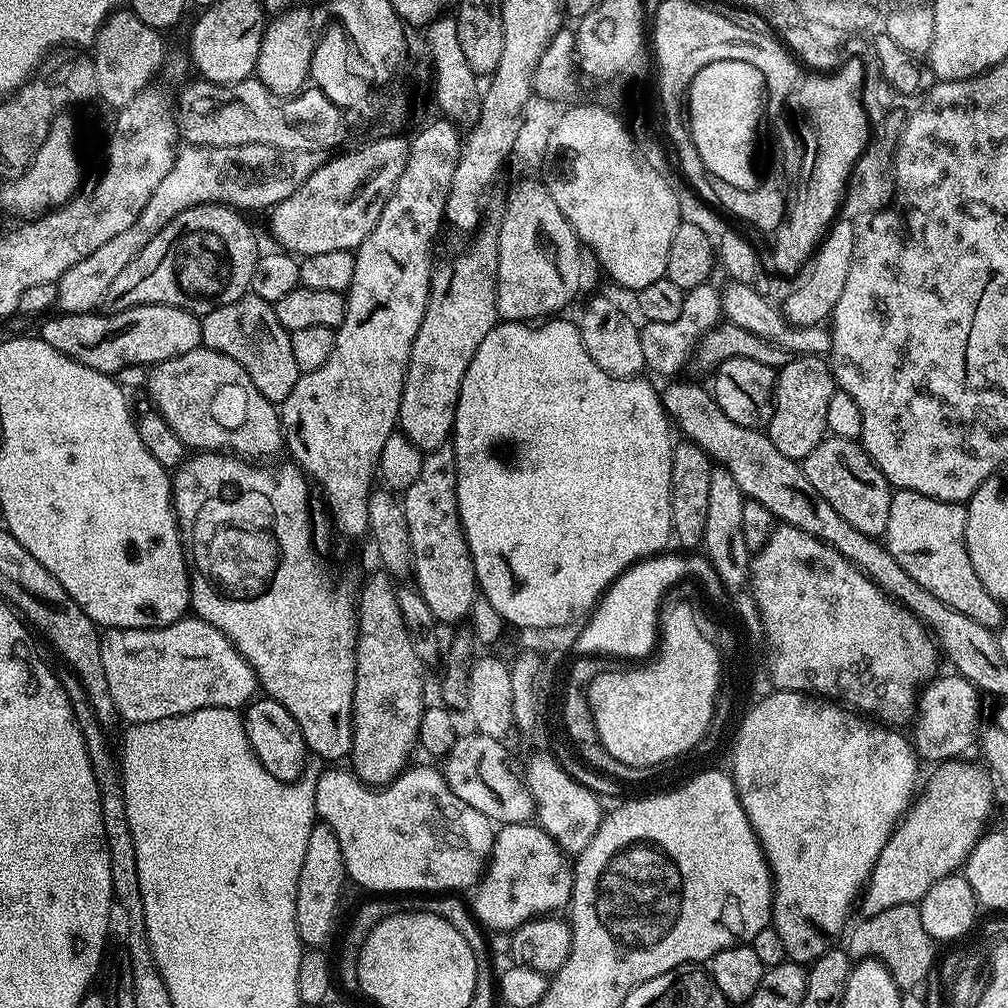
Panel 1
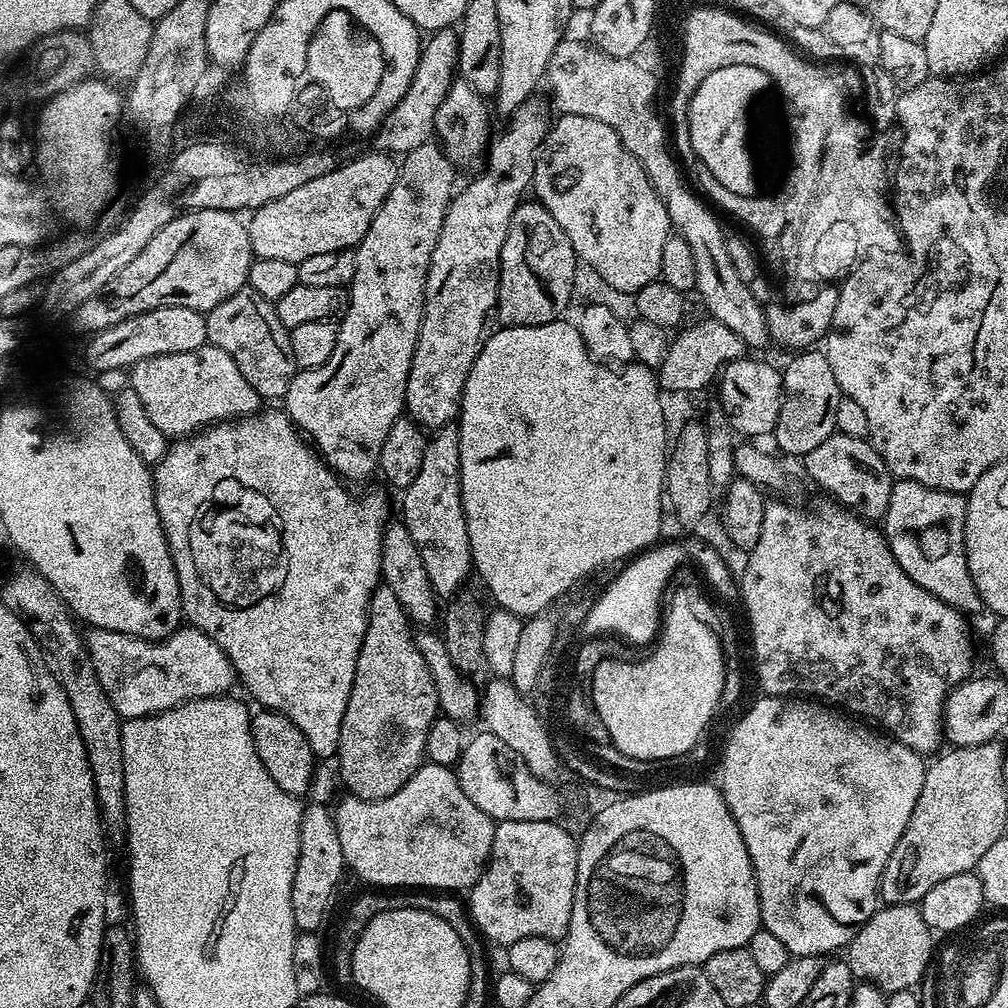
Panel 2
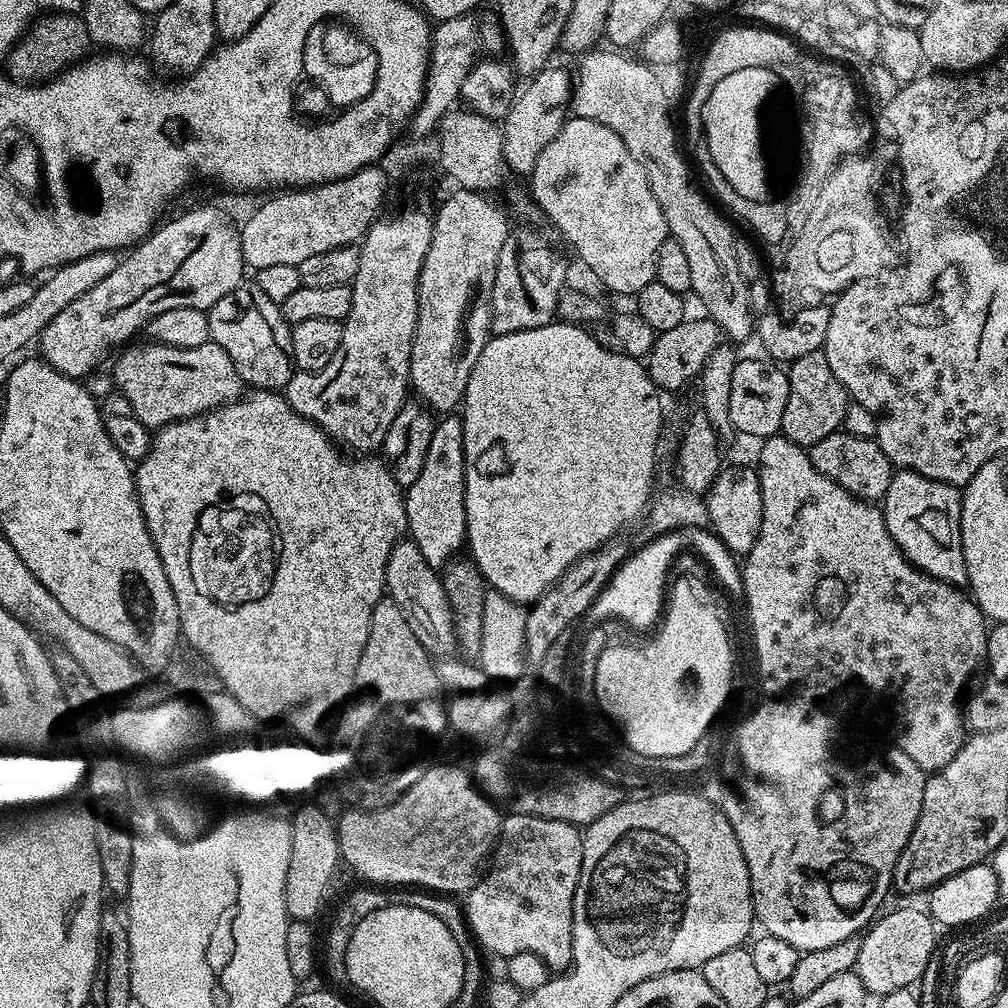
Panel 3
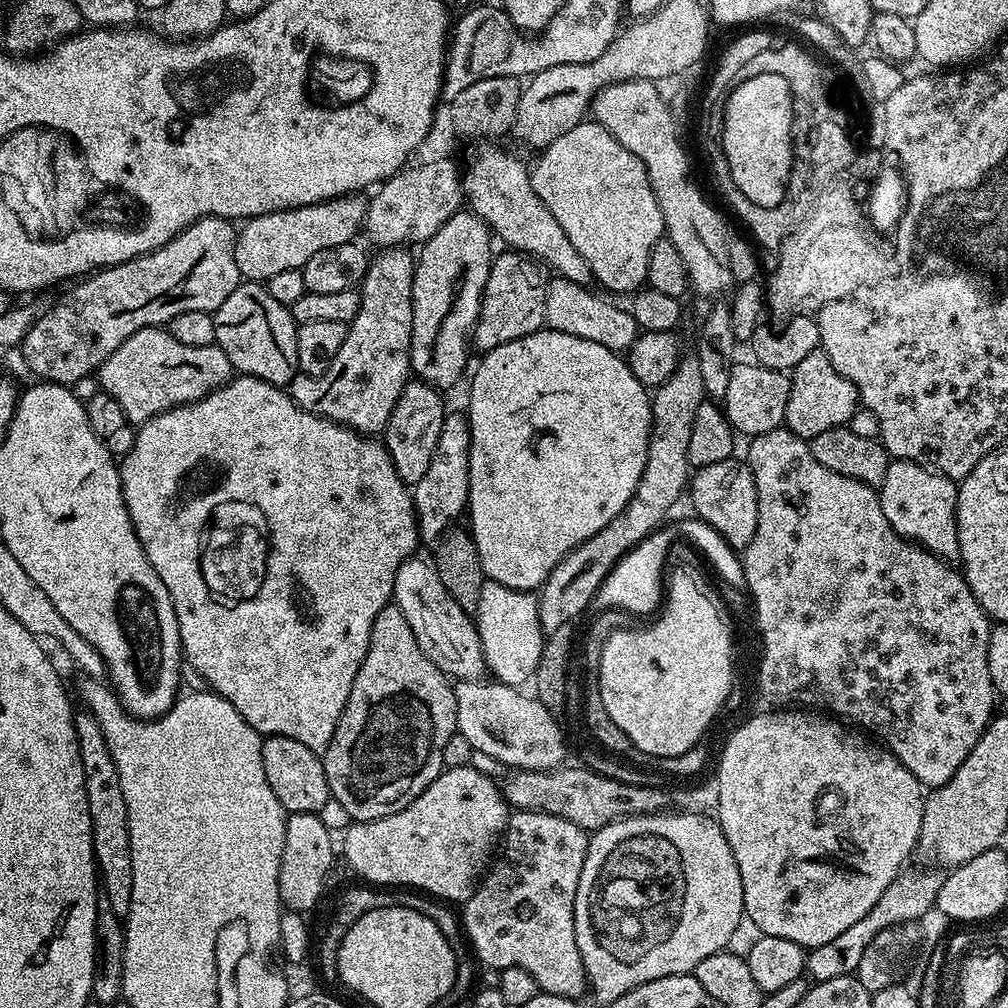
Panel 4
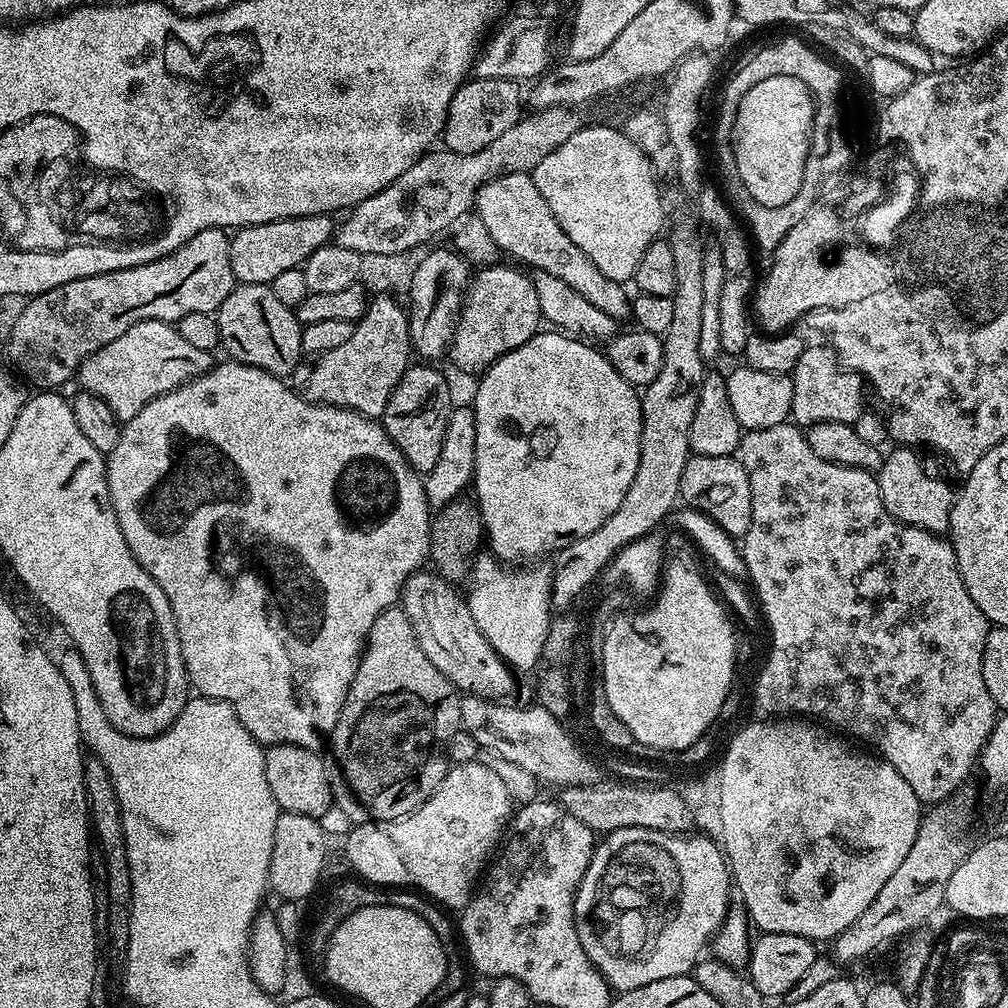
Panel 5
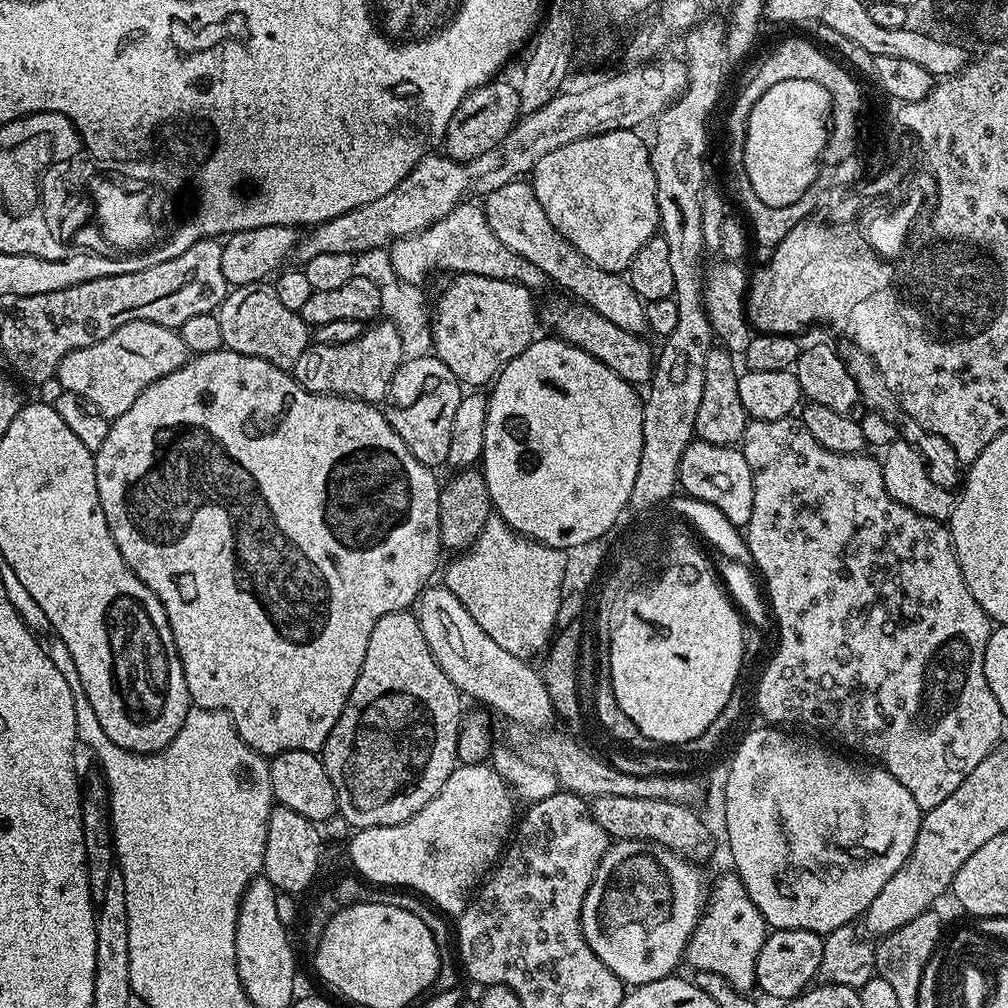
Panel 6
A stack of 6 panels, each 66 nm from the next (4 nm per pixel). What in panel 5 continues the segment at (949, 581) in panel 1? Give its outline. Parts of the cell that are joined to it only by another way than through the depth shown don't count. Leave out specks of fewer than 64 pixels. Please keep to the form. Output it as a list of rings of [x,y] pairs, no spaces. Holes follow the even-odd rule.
[[[908,446],[893,447],[893,452],[883,457],[878,469],[880,493],[886,510],[896,520],[921,528],[927,532],[944,534],[949,531],[948,523],[954,503],[954,488],[944,480],[935,480],[924,469],[924,464],[915,456],[913,449]]]

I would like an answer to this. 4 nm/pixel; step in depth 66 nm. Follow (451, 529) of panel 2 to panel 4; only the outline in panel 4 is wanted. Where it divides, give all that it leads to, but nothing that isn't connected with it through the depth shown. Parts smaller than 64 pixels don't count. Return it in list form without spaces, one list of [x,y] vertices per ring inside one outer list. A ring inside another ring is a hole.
[[[449,411],[442,422],[442,434],[438,434],[438,446],[434,450],[434,458],[430,462],[430,470],[426,470],[426,478],[411,489],[412,505],[416,507],[416,529],[420,532],[421,541],[439,541],[440,537],[457,523],[459,516],[465,515],[468,507],[468,491],[470,490],[470,426],[468,417],[463,411]]]

